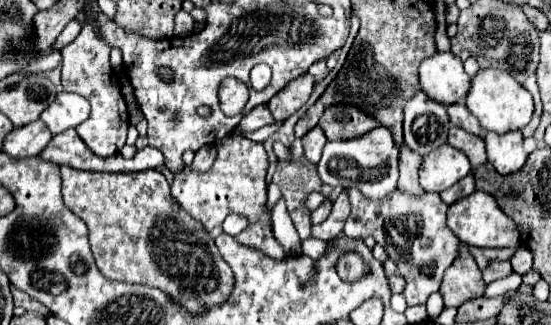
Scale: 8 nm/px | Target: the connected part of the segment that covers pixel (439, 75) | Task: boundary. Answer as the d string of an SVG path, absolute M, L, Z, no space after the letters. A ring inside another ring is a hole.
M437 52L419 66L423 92L439 104L463 102L471 88L471 78L463 70L463 60L453 52Z

